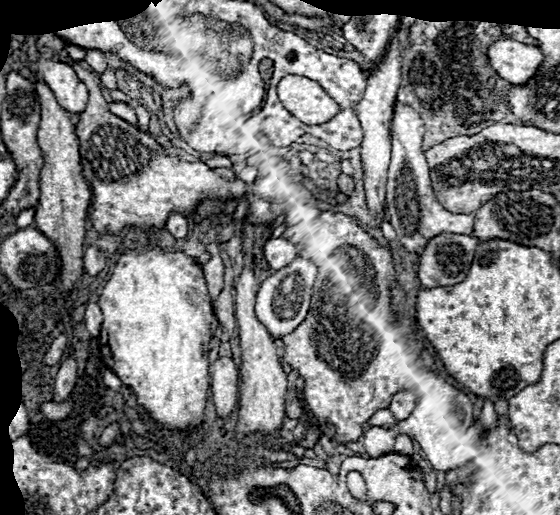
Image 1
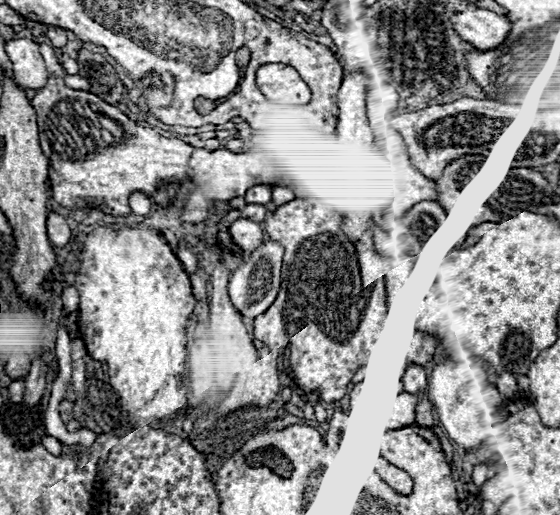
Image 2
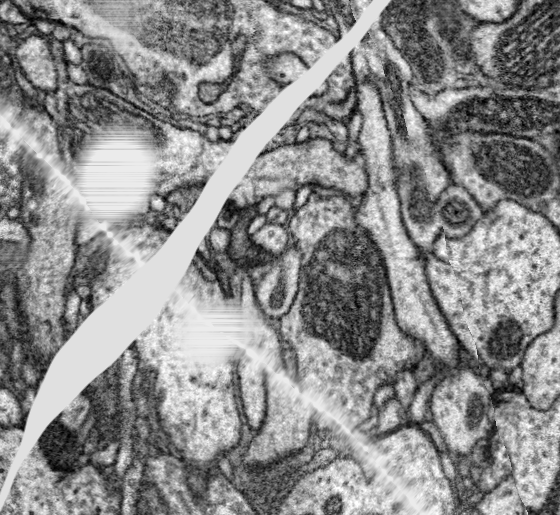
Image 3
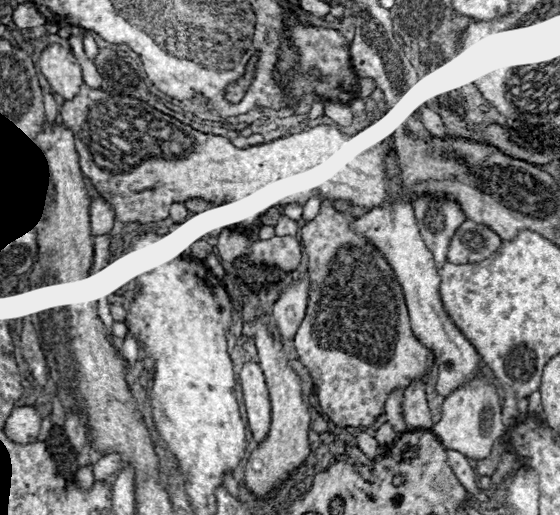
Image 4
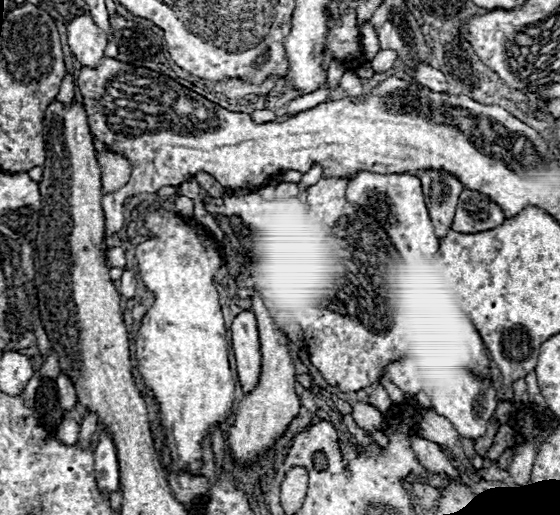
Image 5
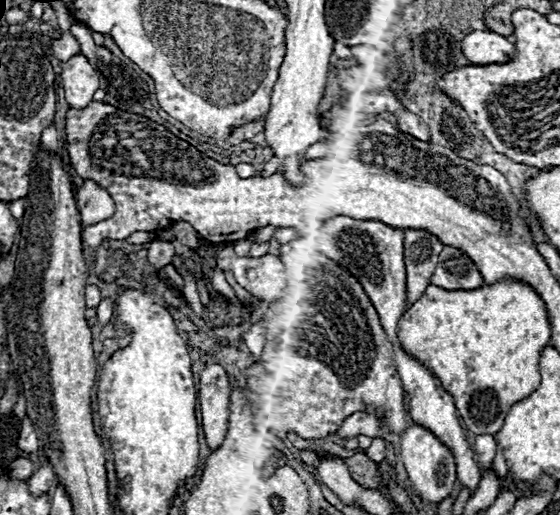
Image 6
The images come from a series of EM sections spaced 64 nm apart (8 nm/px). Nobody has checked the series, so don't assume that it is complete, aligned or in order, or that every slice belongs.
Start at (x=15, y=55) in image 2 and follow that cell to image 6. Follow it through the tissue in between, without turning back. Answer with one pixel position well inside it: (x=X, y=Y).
(x=82, y=82)

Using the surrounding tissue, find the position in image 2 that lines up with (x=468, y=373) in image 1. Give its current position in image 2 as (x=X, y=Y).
(x=482, y=334)

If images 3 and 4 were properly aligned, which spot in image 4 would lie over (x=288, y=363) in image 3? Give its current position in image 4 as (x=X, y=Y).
(x=304, y=370)

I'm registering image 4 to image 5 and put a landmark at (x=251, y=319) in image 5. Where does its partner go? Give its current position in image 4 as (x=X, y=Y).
(x=259, y=373)

